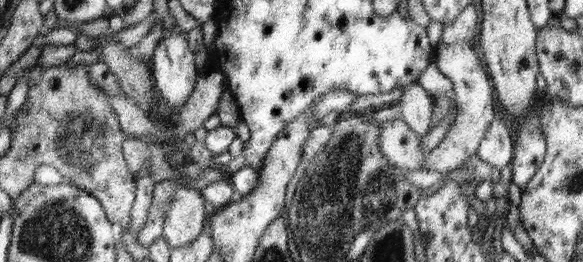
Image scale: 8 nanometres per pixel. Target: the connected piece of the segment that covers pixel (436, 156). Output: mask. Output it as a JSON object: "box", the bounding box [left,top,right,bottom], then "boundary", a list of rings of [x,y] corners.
{"box":[424,42,495,174],"boundary":[[[439,42],[434,51],[434,64],[448,79],[451,79],[455,91],[457,112],[443,140],[429,152],[424,168],[443,174],[458,169],[476,154],[485,133],[494,121],[495,89],[490,76],[484,71],[484,65],[470,43],[446,45]]]}

